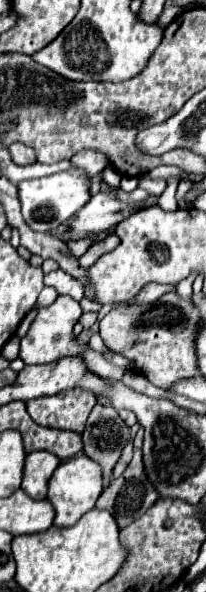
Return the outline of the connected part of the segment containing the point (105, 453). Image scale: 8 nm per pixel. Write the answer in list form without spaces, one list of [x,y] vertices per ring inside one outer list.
[[[96,403],[82,431],[84,455],[94,459],[102,467],[104,487],[112,481],[112,469],[118,463],[122,449],[130,439],[134,439],[136,427],[128,427],[116,409]]]

